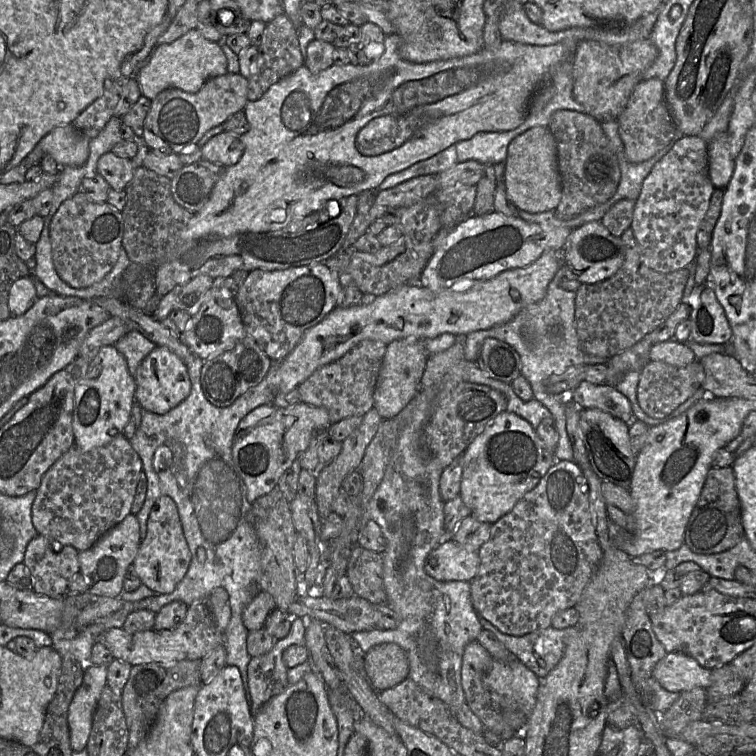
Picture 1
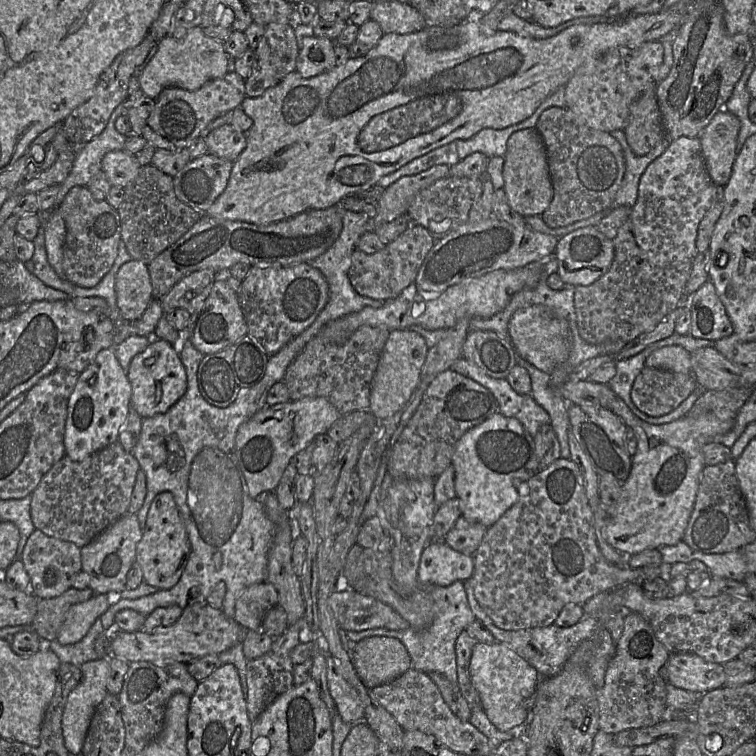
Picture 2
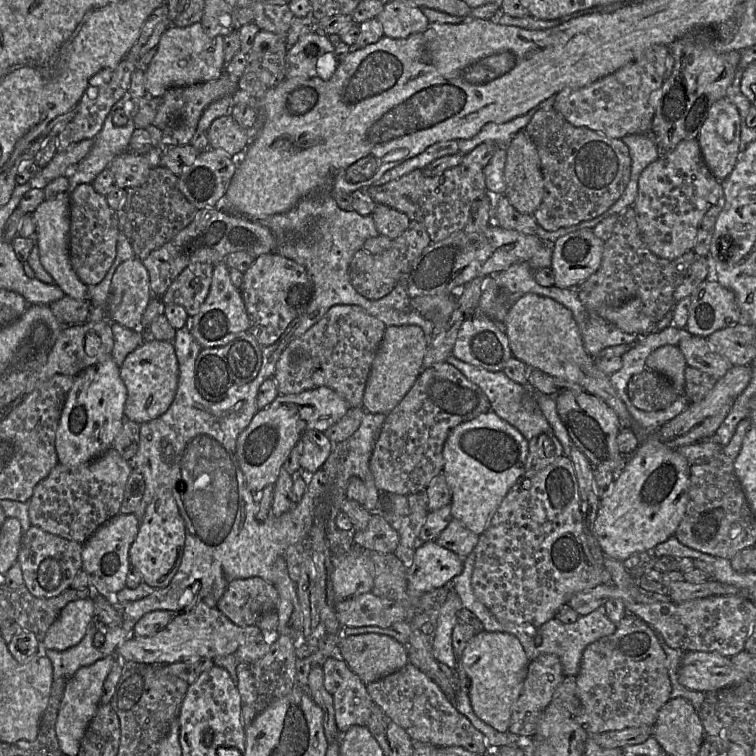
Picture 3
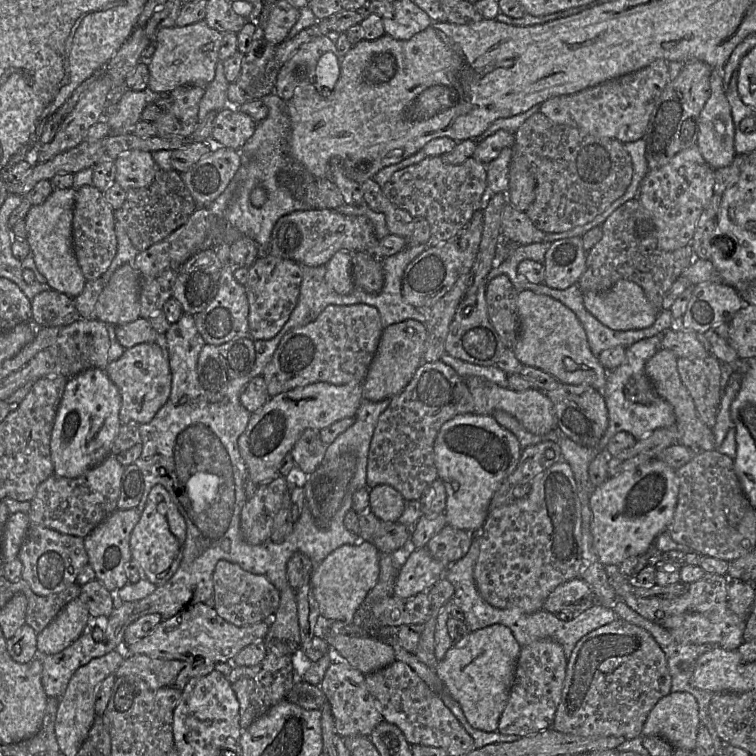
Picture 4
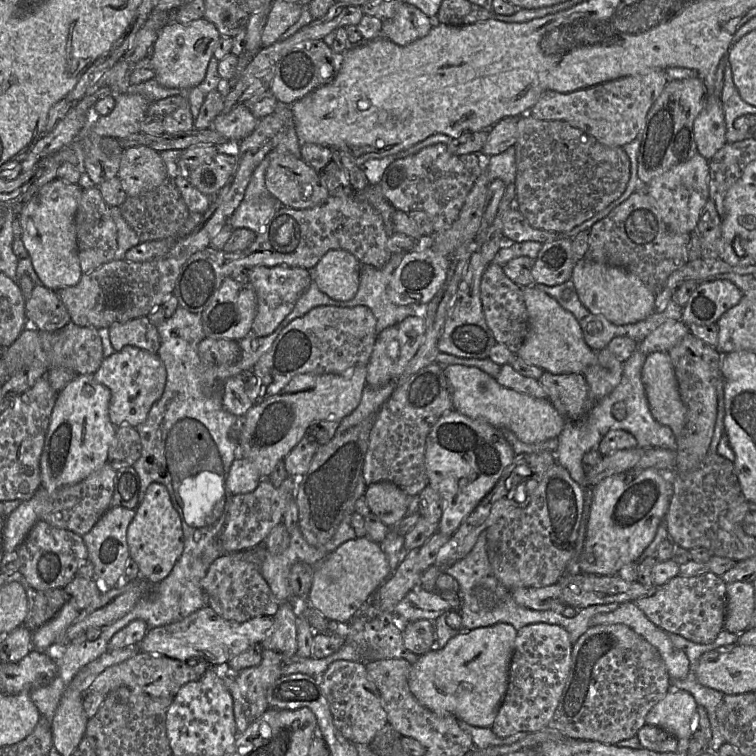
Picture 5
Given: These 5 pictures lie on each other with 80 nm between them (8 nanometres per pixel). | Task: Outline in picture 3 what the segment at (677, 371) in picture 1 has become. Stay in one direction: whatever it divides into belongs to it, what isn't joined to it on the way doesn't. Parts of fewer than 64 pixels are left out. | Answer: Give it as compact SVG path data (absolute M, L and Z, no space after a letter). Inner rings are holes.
M647 368L631 377L627 395L636 408L646 412L662 410L680 396L666 376Z

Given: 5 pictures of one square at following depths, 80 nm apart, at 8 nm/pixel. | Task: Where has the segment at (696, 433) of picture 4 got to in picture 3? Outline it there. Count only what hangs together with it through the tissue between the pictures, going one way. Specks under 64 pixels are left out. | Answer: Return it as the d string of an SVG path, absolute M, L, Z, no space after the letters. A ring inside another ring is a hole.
M665 345L652 352L645 361L647 369L666 376L680 396L685 396L684 371L688 366L677 346Z

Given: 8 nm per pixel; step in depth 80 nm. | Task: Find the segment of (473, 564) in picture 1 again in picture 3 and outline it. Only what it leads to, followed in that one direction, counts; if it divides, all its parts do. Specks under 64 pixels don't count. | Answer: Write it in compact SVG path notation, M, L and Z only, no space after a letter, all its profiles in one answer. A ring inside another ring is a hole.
M435 541L420 543L412 563L406 568L407 590L421 595L442 586L450 586L452 579L463 569L463 558Z

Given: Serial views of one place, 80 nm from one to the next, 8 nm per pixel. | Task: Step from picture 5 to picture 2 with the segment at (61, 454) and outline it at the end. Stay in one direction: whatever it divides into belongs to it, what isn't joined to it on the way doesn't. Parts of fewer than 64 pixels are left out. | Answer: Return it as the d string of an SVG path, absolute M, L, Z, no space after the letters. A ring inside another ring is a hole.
M114 348L99 351L93 363L79 374L68 401L64 433L65 455L73 461L82 461L117 441L131 410L131 392L131 383Z

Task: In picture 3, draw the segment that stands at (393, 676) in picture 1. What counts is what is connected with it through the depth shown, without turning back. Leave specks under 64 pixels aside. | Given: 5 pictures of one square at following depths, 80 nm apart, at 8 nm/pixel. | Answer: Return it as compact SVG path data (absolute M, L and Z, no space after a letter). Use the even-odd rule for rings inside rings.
M375 633L341 636L338 656L366 685L409 663L407 646L390 636Z

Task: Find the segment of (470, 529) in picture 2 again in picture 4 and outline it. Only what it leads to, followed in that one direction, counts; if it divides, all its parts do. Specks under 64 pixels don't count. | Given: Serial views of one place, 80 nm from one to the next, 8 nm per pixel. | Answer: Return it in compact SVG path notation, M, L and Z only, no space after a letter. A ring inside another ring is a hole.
M446 525L430 539L426 548L433 557L446 565L451 565L466 555L475 534L474 532Z

